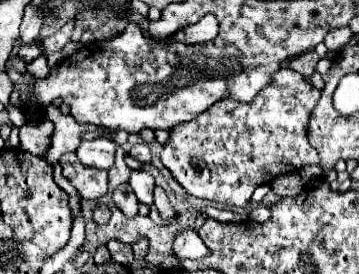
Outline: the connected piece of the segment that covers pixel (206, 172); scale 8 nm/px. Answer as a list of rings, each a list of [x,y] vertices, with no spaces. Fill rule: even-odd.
[[[282,68],[274,74],[272,82],[258,92],[254,102],[240,104],[238,100],[224,98],[212,104],[212,108],[202,112],[196,120],[172,128],[160,160],[188,194],[244,208],[258,186],[270,184],[280,174],[300,172],[300,168],[308,164],[319,163],[316,148],[308,144],[308,116],[316,106],[316,100],[320,100],[320,90],[310,84],[310,78],[290,68]]]

